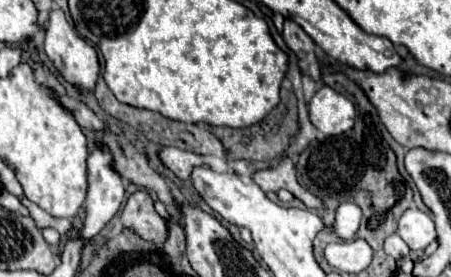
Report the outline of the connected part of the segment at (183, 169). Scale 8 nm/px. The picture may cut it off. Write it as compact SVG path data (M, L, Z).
M163 147L163 149L157 153L157 157L161 159L161 163L163 163L167 169L171 169L171 171L173 171L179 179L183 179L183 181L189 179L193 167L199 167L199 165L205 167L205 163L201 163L199 155L195 155L195 153L191 153L191 151L177 149L177 147Z

